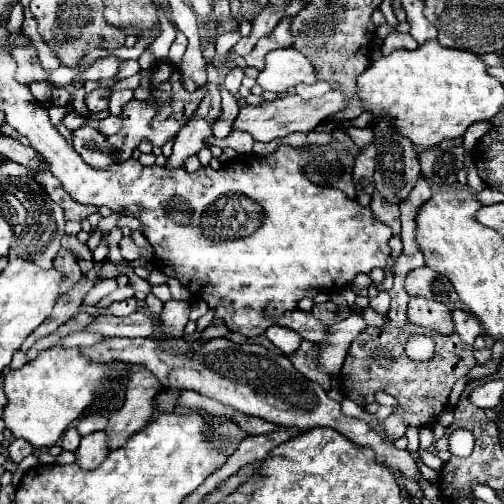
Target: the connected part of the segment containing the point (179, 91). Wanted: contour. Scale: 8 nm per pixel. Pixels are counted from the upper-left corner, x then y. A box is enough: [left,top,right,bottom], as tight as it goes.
[109,62,203,160]

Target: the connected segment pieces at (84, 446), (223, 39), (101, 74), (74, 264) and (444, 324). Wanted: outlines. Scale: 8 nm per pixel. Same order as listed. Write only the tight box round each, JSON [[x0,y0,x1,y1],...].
[[77,430,109,468],[217,32,241,60],[79,54,123,80],[53,248,83,294],[407,296,455,334]]

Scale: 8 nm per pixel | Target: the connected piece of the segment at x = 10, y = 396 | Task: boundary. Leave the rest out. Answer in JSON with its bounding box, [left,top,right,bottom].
[3,346,111,448]

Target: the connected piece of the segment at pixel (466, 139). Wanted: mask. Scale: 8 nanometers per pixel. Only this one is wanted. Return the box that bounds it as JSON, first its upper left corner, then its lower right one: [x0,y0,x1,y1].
[463,122,491,150]

